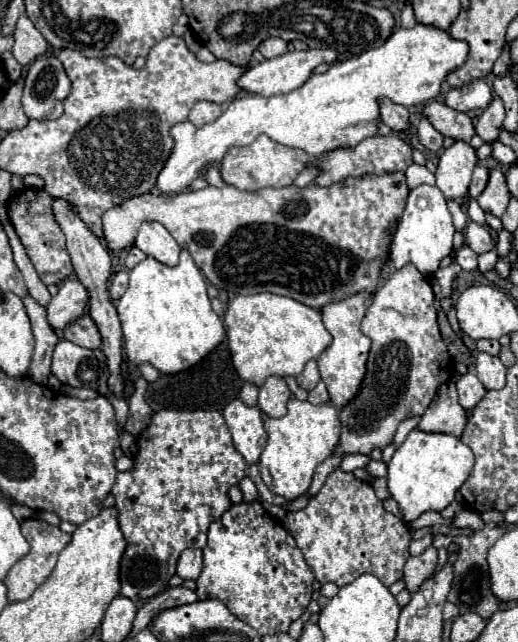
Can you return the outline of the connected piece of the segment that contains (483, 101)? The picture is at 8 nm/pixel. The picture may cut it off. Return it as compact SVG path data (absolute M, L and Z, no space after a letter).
M473 80L461 88L453 88L445 96L445 104L461 112L473 108L487 108L489 102L491 102L491 88L485 80Z

